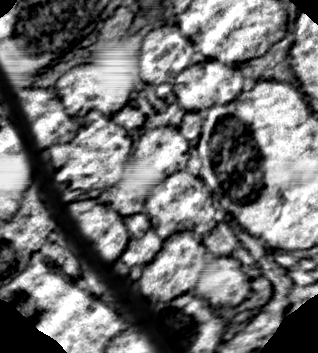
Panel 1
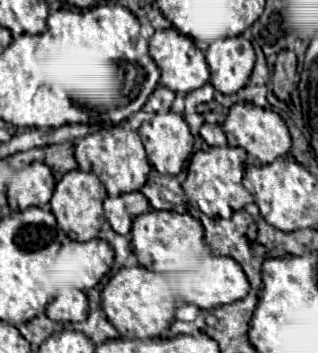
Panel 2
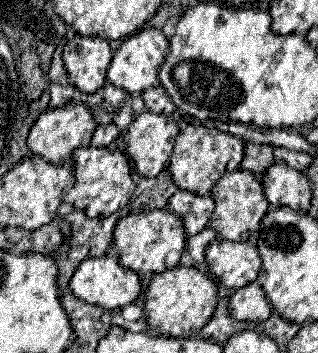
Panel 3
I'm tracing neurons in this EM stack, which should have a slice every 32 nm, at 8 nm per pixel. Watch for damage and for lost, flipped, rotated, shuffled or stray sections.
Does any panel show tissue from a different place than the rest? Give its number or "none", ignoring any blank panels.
none

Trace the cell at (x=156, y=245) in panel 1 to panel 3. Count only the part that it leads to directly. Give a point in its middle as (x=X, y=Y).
(x=196, y=212)

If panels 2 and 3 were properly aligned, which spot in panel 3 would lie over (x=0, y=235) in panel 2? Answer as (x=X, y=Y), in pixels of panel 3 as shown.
(x=317, y=235)

